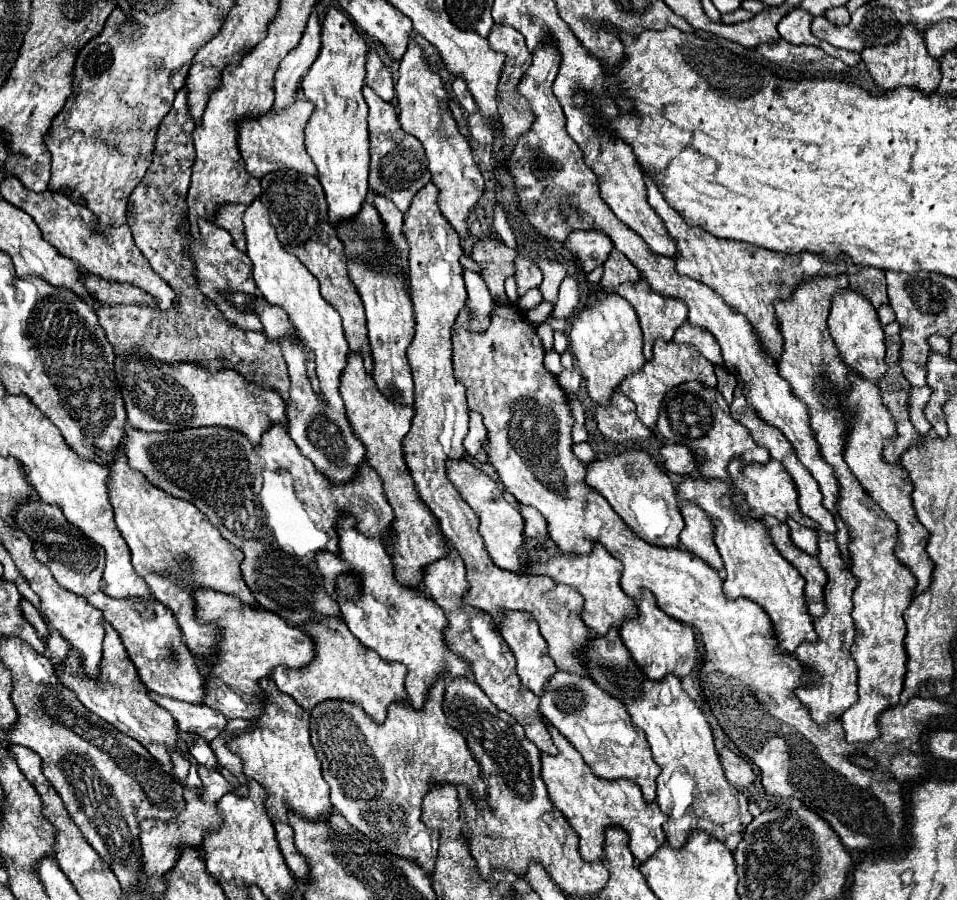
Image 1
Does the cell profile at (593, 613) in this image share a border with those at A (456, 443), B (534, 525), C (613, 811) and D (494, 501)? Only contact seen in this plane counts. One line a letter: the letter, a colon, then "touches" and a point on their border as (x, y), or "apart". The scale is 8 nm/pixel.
A: touches (571, 586)
B: touches (535, 539)
C: apart
D: touches (521, 555)

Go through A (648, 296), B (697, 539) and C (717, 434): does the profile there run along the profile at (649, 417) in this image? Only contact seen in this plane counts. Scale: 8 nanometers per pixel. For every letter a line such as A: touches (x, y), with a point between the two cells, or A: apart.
A: touches (653, 346)
B: apart
C: touches (673, 387)

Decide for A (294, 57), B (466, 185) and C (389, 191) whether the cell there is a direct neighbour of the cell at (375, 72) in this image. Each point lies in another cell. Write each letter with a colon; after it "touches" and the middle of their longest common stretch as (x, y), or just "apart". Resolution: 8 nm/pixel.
A: apart
B: touches (394, 90)
C: touches (376, 93)

